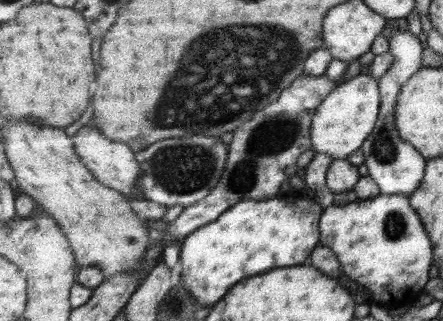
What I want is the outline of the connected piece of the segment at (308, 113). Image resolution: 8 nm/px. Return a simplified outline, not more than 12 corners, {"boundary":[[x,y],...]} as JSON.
{"boundary":[[296,78],[228,144],[211,195],[164,230],[182,242],[246,200],[271,200],[313,149],[312,117],[335,90]]}

